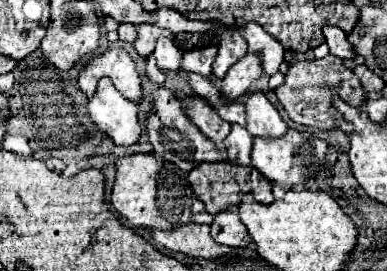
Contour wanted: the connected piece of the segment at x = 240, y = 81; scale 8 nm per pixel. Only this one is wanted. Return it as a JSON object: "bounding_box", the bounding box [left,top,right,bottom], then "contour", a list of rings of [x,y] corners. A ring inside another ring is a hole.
{"bounding_box":[221,52,263,100],"contour":[[[259,52],[247,54],[247,56],[243,56],[243,60],[235,62],[235,64],[229,68],[227,76],[225,76],[223,82],[221,82],[221,94],[223,94],[227,100],[233,100],[233,98],[245,94],[259,76],[263,76],[261,54],[259,54]]]}

